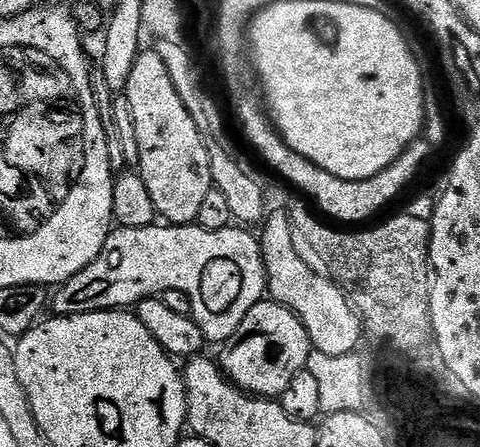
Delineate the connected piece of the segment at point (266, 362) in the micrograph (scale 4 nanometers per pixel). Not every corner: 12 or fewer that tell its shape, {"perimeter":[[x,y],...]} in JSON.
{"perimeter":[[262,301],[224,344],[239,390],[279,397],[305,370],[303,321]]}

